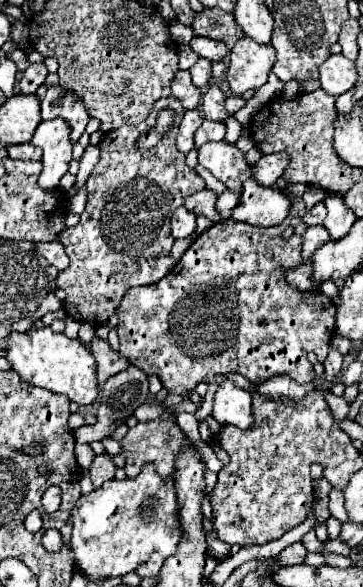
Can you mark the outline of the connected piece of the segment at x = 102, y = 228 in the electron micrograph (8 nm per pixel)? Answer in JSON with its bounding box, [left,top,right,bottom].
[56,97,206,327]

